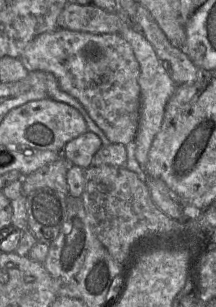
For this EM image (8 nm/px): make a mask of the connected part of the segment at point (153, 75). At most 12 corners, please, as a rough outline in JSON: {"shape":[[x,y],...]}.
{"shape":[[139,29],[118,34],[140,67],[140,117],[134,141],[144,169],[165,107],[176,90]]}

